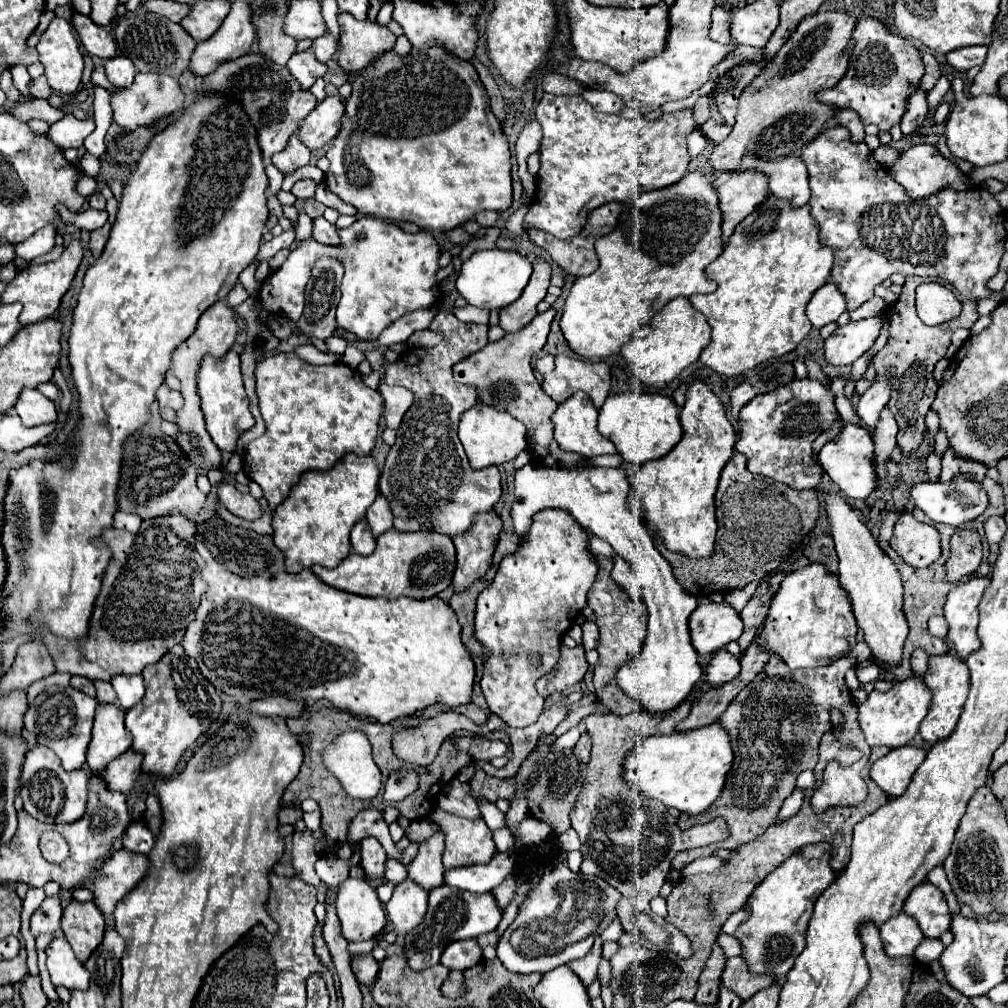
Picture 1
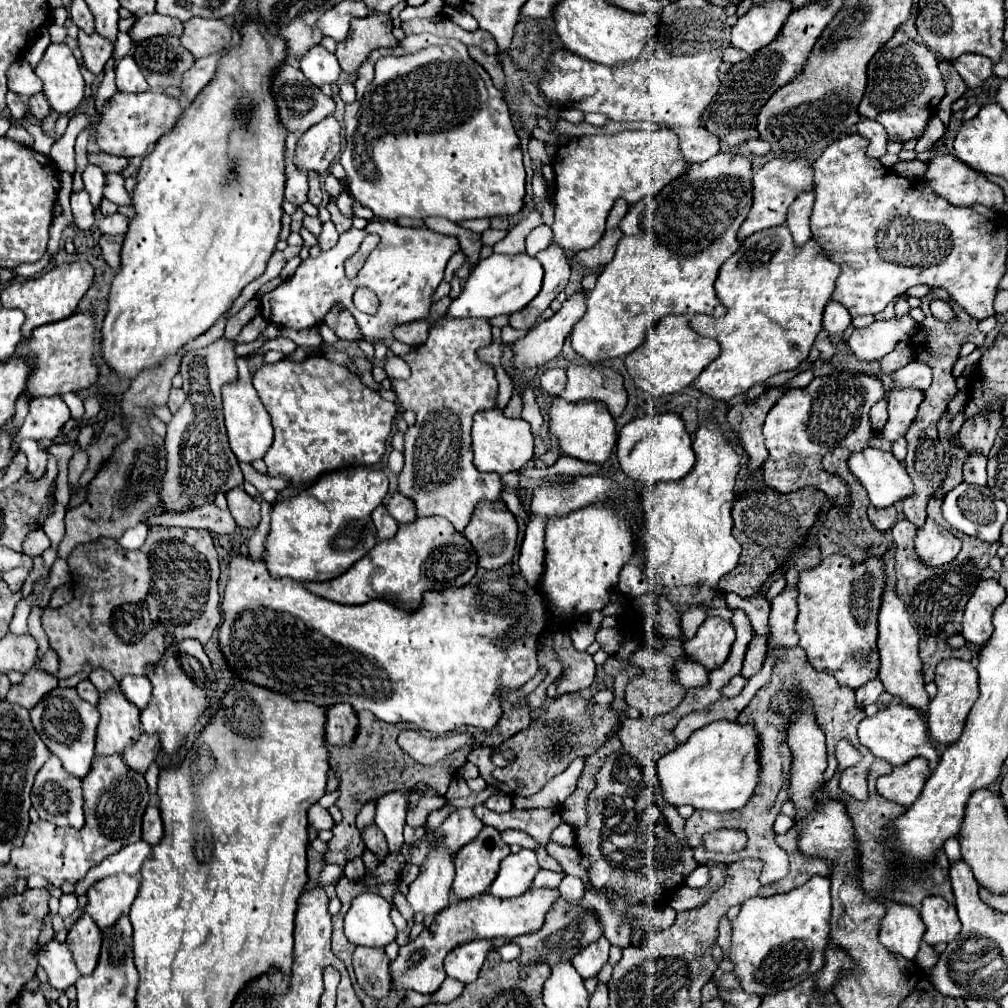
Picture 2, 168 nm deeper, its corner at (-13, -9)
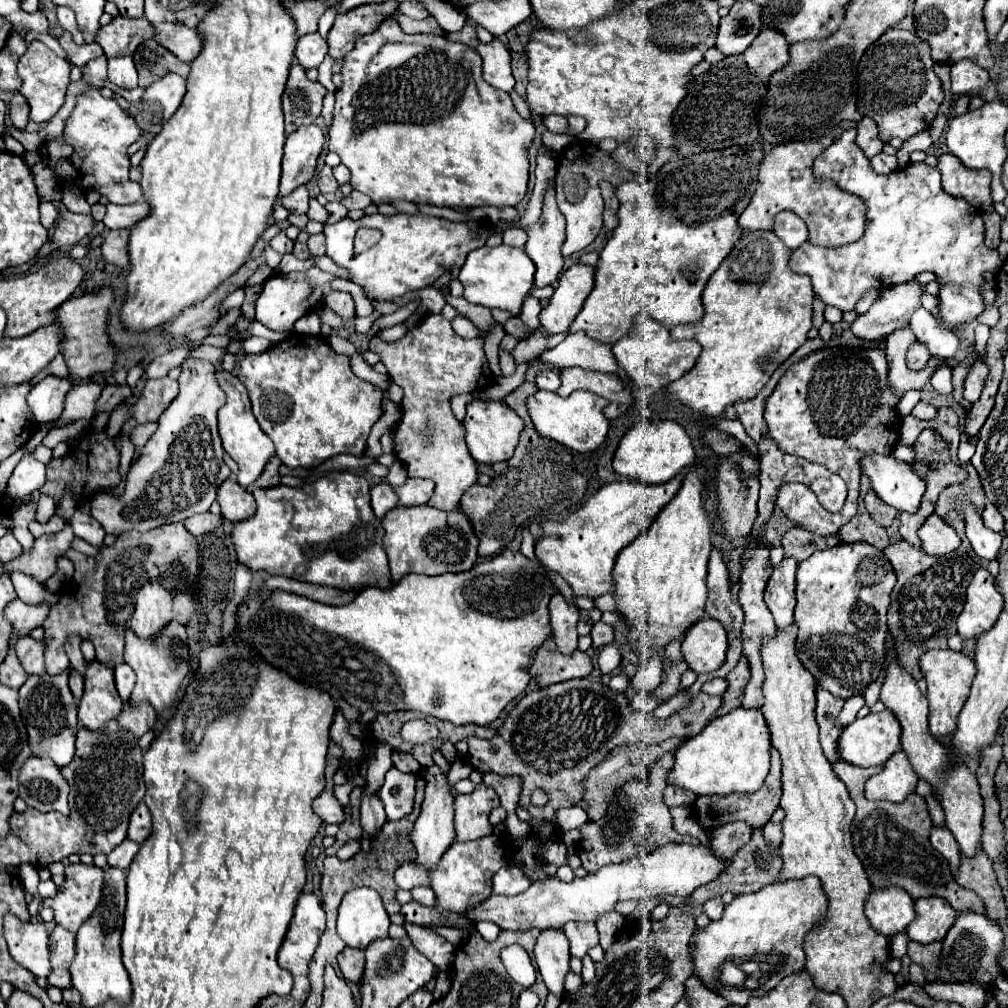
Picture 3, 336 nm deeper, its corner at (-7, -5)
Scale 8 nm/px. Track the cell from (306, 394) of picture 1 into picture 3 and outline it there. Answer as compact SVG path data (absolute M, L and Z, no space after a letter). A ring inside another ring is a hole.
M291 332L285 340L269 346L261 354L245 354L239 360L237 378L245 384L251 410L261 430L273 440L275 456L289 468L313 468L337 454L363 456L371 426L381 418L383 390L351 372L349 356L337 354L321 336Z

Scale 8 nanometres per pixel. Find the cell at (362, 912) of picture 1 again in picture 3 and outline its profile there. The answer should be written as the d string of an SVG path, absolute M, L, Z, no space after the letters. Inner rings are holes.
M357 888L345 894L339 906L337 934L347 946L365 950L371 940L387 938L387 930L389 916L373 888Z

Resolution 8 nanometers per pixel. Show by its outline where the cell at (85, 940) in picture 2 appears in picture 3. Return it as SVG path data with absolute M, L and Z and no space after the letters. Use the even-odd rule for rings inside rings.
M55 926L55 930L49 936L49 950L51 950L51 974L49 974L49 984L65 990L71 986L71 974L69 974L69 964L73 960L73 950L75 950L75 934Z

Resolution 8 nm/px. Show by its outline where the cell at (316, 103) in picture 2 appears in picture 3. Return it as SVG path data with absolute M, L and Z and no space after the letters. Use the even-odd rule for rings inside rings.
M299 64L291 66L289 82L283 94L283 112L285 112L285 134L295 132L299 126L313 124L321 114L323 86L319 82L311 82L305 76L305 70Z

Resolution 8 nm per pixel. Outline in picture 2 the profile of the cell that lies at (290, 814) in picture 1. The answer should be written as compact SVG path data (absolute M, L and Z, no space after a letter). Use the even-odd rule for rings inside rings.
M313 804L307 812L307 818L309 818L309 824L317 830L331 830L333 828L333 820L331 820L331 814L321 808L319 804Z

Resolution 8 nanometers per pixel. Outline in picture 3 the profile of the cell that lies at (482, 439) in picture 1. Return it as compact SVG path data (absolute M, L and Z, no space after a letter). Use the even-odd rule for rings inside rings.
M471 400L467 404L467 416L465 416L465 440L467 448L471 452L471 458L475 462L483 464L493 464L493 462L503 462L513 456L513 450L519 442L519 434L523 430L523 420L507 408L503 402L481 402L481 400Z

